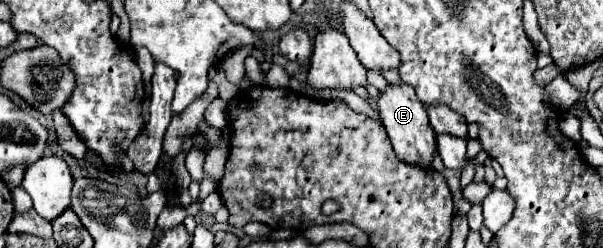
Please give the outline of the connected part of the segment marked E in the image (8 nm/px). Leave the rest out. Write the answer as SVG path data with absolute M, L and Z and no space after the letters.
M403 81L397 83L397 85L389 83L387 89L379 93L377 113L379 113L379 119L381 119L385 131L387 131L389 139L391 139L391 145L393 145L397 157L403 159L405 163L411 163L411 165L431 167L433 151L437 149L435 131L429 125L425 105L415 95L415 89L409 83L403 83Z

